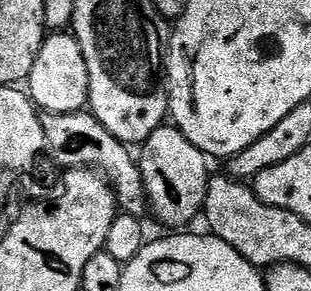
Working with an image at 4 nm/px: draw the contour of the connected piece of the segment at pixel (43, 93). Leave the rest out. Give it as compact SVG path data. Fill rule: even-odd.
M71 32L49 33L42 48L38 48L34 68L26 79L26 90L33 103L45 114L73 114L88 106L89 88L90 72L76 35Z

